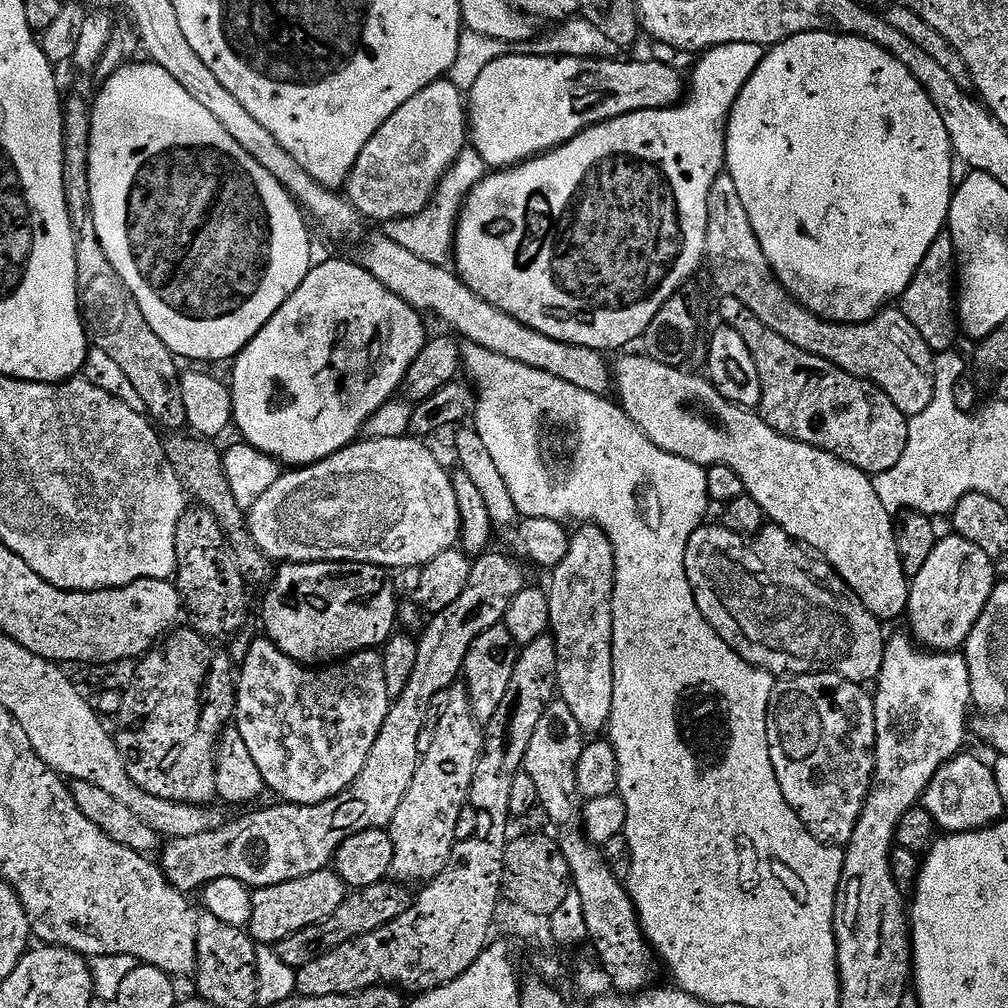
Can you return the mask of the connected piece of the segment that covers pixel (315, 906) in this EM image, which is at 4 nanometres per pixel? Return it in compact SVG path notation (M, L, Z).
M332 870L306 874L306 878L294 878L278 886L257 888L252 892L252 913L247 931L257 945L274 946L282 938L330 918L330 914L342 906L345 895L344 881Z

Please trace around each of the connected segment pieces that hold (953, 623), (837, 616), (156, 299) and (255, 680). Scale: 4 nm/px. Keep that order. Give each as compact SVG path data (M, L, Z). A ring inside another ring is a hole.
M955 534L941 535L936 541L926 566L911 577L908 590L906 621L917 644L933 652L954 652L963 649L978 614L990 598L990 590L998 583L993 557L978 550L974 542Z
M716 523L717 525L710 524L695 528L690 534L690 542L686 546L684 555L684 565L686 566L686 578L690 582L694 594L694 602L698 606L702 618L706 618L706 622L710 622L710 626L720 635L722 642L729 644L741 658L753 664L755 668L763 668L764 671L773 674L799 674L809 670L827 670L836 672L842 678L861 686L867 685L879 677L884 661L885 625L877 620L874 614L870 614L870 610L866 610L866 606L862 606L862 602L852 593L850 586L846 586L844 579L825 560L813 554L805 545L797 544L790 534L786 534L786 530L775 526L765 526L755 536L743 536L740 532L731 532L719 523Z
M151 62L140 63L124 64L109 80L103 81L99 85L100 93L96 96L96 104L94 100L91 105L92 133L90 134L90 162L88 163L88 169L90 170L90 198L92 199L92 209L94 210L94 226L98 230L102 250L106 250L106 258L110 258L110 266L114 266L114 270L118 270L118 278L122 278L122 282L126 282L130 294L134 294L134 298L138 302L138 306L150 326L150 330L154 330L154 334L158 334L158 338L162 338L162 342L172 351L173 356L177 358L185 356L188 360L229 359L228 361L231 361L239 356L240 351L264 329L266 322L270 322L270 318L274 318L274 314L278 309L292 297L294 290L298 290L298 286L302 286L302 282L308 277L308 273L312 271L314 267L312 240L308 237L307 226L304 225L306 216L300 204L288 193L288 189L280 185L278 178L274 178L274 174L270 174L270 170L262 170L262 166L258 166L258 162L254 162L254 158L250 158L250 154L246 154L246 150L242 150L242 146L238 146L238 142L234 142L234 138L230 138L230 134L226 134L226 130L222 130L218 118L214 118L214 114L210 114L210 110L206 110L206 106L201 106L195 98L190 98L190 94L186 94L186 89L175 78L170 78L170 74L166 74L166 70L162 70L162 66Z
M257 638L250 646L249 654L244 664L238 668L238 687L236 689L236 715L234 717L235 727L239 728L242 734L242 742L246 742L246 750L250 750L250 758L262 770L262 778L267 791L277 792L281 801L289 804L317 804L326 802L338 794L342 794L362 774L366 766L366 758L370 758L370 750L382 730L382 722L386 722L386 714L390 707L390 697L386 690L386 674L382 670L382 658L376 650L365 650L353 652L351 656L341 659L339 662L329 663L327 666L305 666L297 664L290 659L286 653L278 651L276 645L267 638Z

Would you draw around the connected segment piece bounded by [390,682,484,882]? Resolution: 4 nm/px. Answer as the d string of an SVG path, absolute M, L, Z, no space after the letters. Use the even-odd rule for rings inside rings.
M463 682L451 684L434 704L438 712L440 708L441 716L432 732L432 745L423 749L414 782L410 782L410 790L406 790L406 798L402 798L402 806L398 806L390 825L394 846L391 875L400 882L430 881L446 866L458 839L460 815L464 808L466 812L480 751L484 749L484 728L474 718Z

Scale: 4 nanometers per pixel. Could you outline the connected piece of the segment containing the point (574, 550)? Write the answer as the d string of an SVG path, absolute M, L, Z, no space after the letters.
M584 522L568 538L566 558L551 569L546 583L550 606L550 635L556 640L559 699L570 706L581 732L600 734L607 729L614 698L612 595L616 585L616 559L610 538L597 524Z

